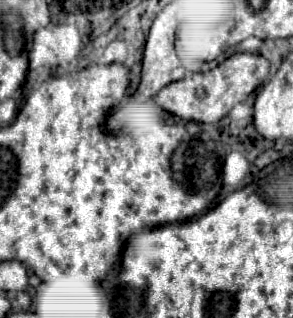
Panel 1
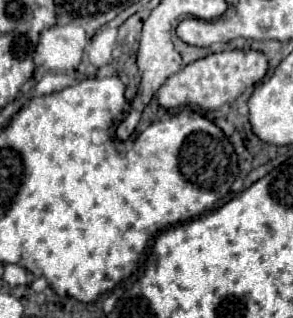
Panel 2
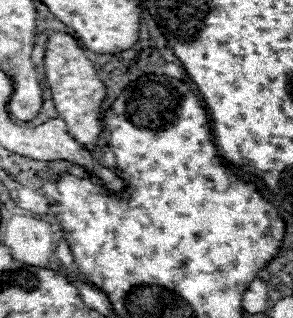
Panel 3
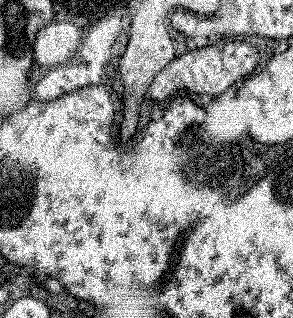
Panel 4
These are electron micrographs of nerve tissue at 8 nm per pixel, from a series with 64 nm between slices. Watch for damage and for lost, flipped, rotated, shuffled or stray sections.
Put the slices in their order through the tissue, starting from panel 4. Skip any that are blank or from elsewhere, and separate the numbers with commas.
4, 2, 3, 1

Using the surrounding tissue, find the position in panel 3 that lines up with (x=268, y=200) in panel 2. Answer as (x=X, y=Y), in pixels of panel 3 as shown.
(x=195, y=40)

